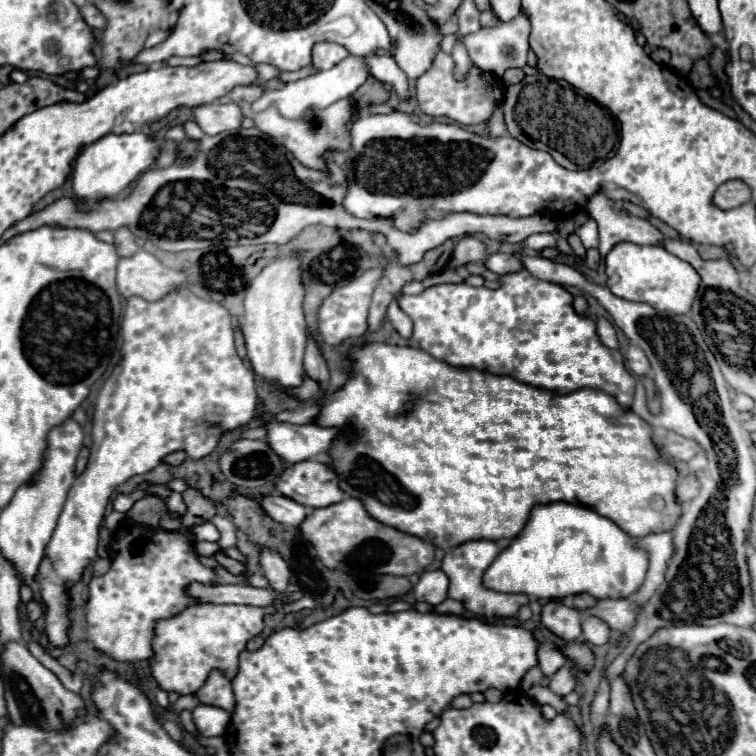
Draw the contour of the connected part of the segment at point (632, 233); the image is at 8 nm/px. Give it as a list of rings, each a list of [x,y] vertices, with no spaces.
[[[596,194],[588,202],[588,214],[600,228],[600,254],[606,256],[616,244],[632,242],[642,246],[662,246],[664,234],[644,218],[634,218],[618,202]]]

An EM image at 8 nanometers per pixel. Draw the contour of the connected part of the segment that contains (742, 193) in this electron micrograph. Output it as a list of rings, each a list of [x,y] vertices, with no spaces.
[[[728,180],[716,190],[714,204],[720,206],[722,210],[728,210],[744,204],[748,198],[750,198],[750,188],[742,180]]]

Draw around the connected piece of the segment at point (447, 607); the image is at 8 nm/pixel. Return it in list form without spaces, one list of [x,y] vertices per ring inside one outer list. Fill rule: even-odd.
[[[448,598],[448,600],[444,600],[442,604],[438,604],[438,606],[434,608],[434,612],[438,612],[438,614],[464,614],[464,608],[462,608],[460,602]]]

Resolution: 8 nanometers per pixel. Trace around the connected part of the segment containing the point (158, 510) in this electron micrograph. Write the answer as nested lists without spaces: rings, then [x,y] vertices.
[[[144,496],[132,506],[132,510],[128,512],[128,520],[142,524],[146,528],[156,528],[160,516],[164,514],[166,514],[166,504],[158,496]]]

